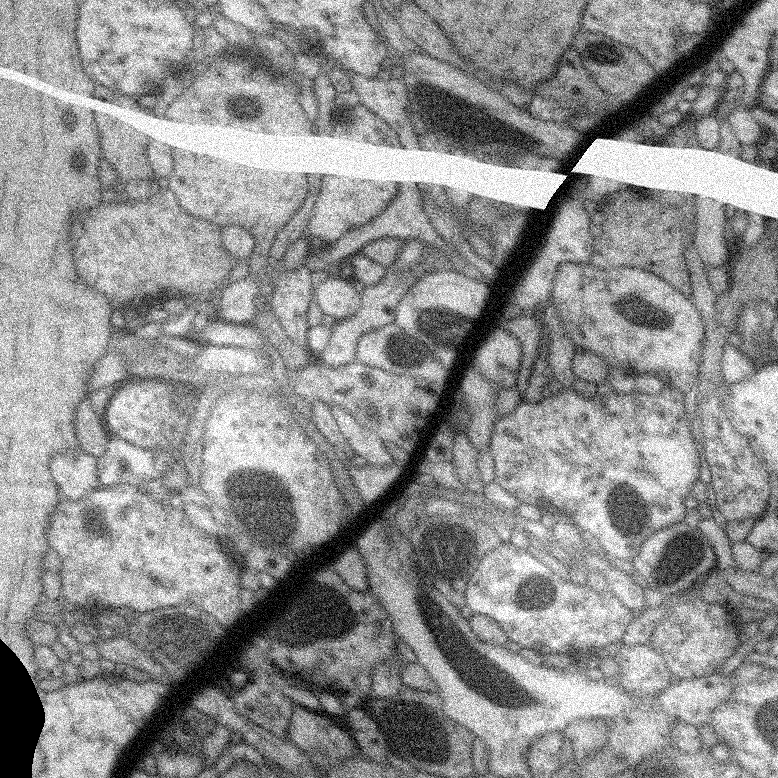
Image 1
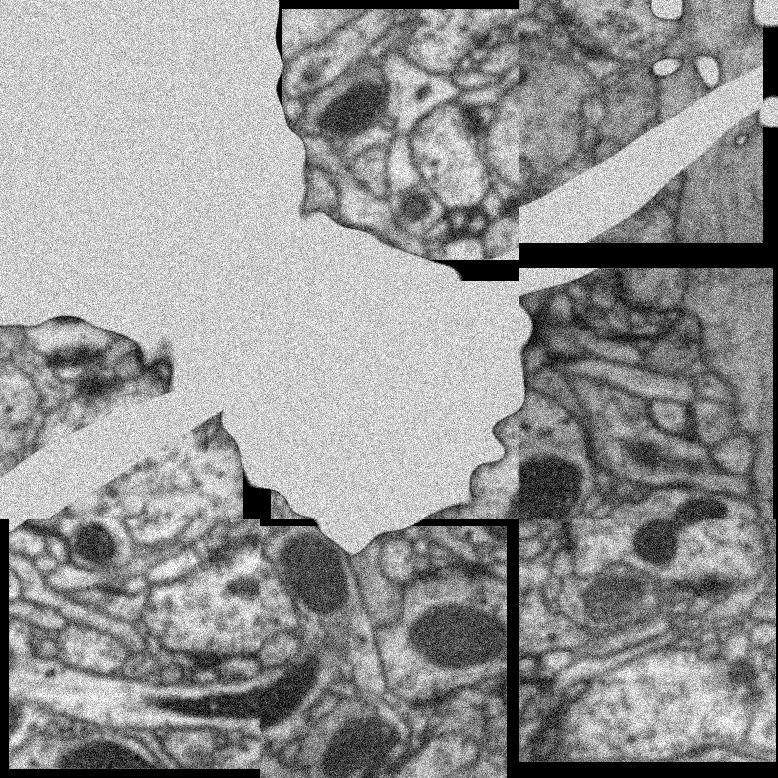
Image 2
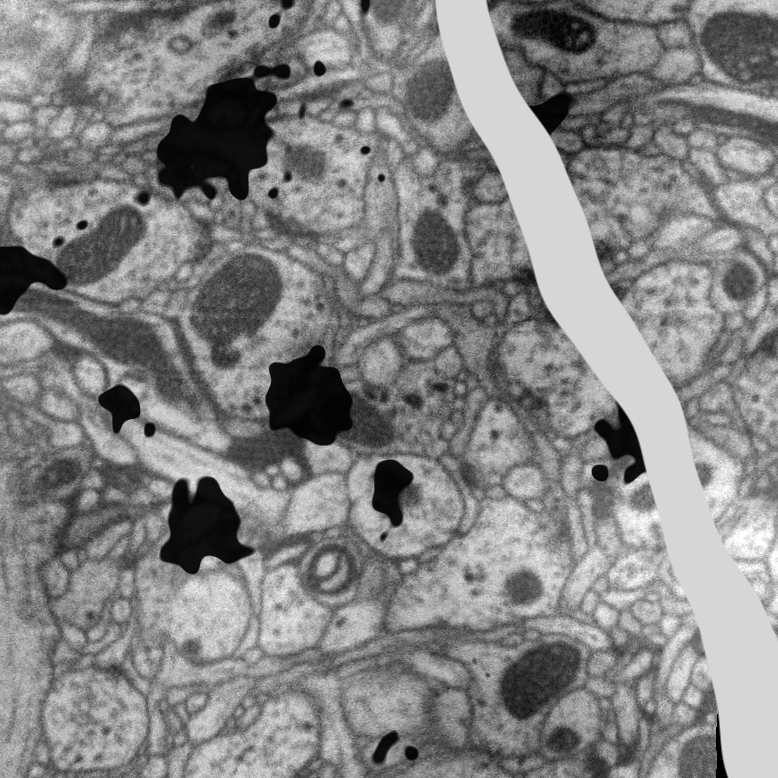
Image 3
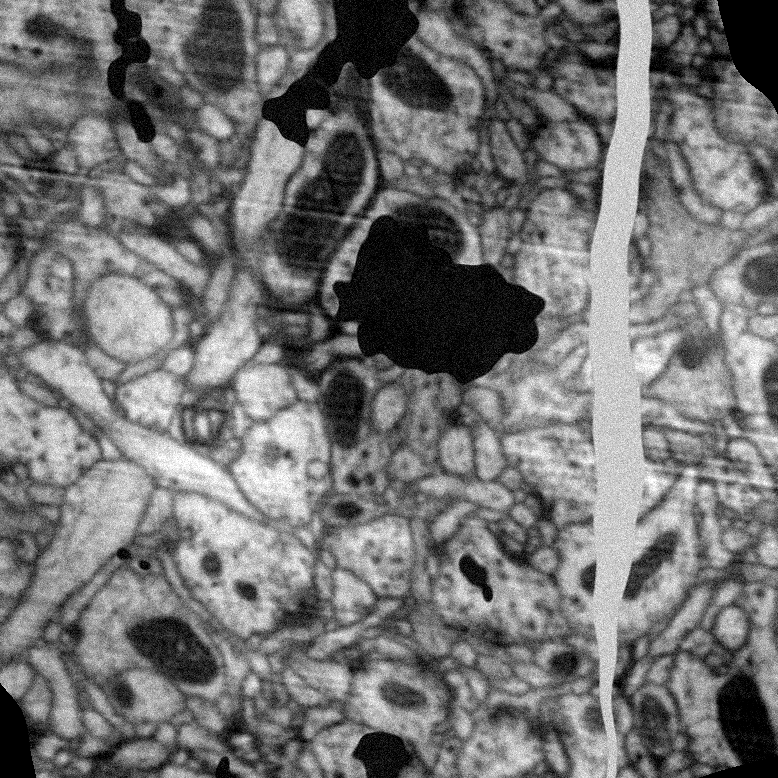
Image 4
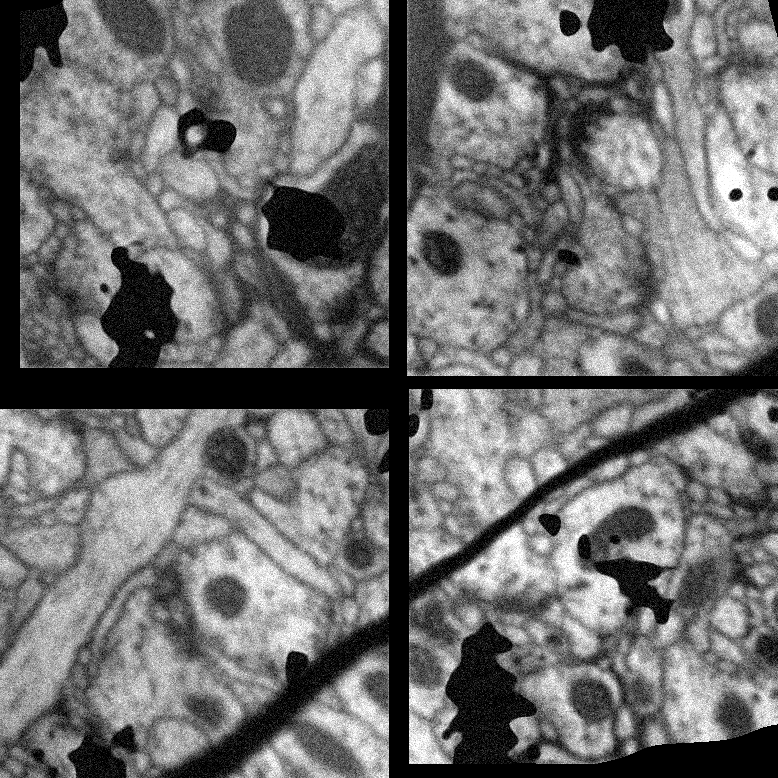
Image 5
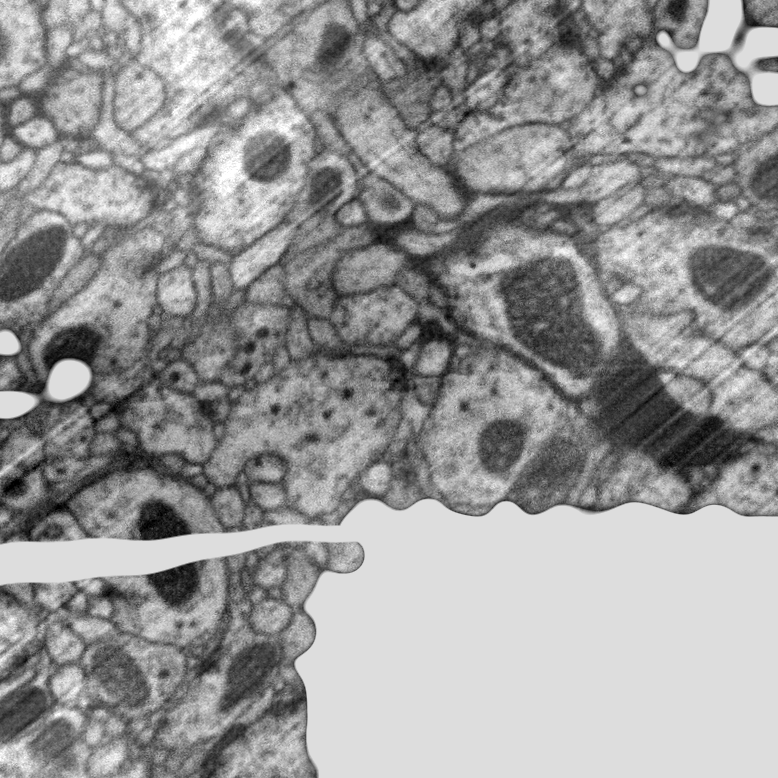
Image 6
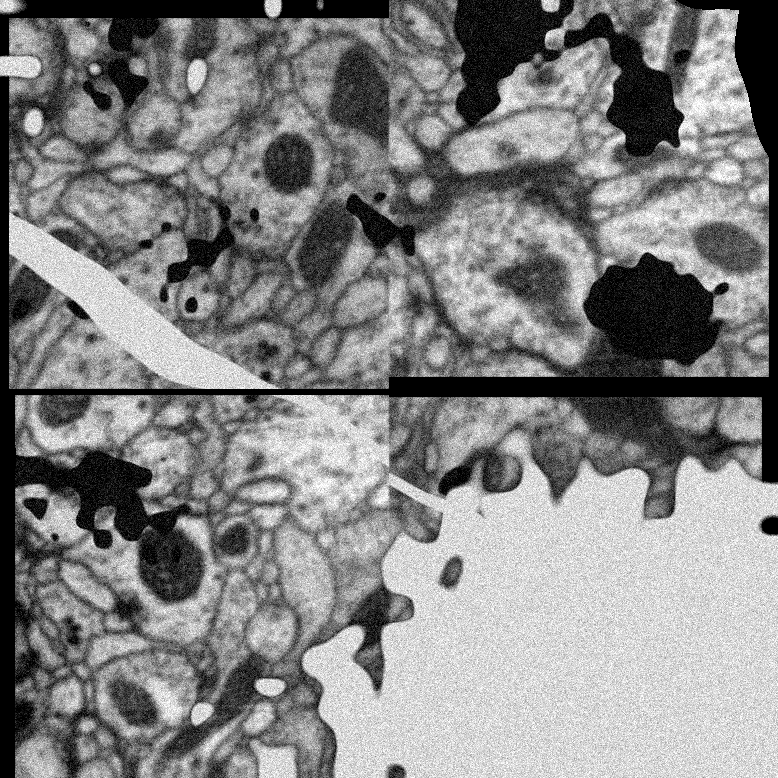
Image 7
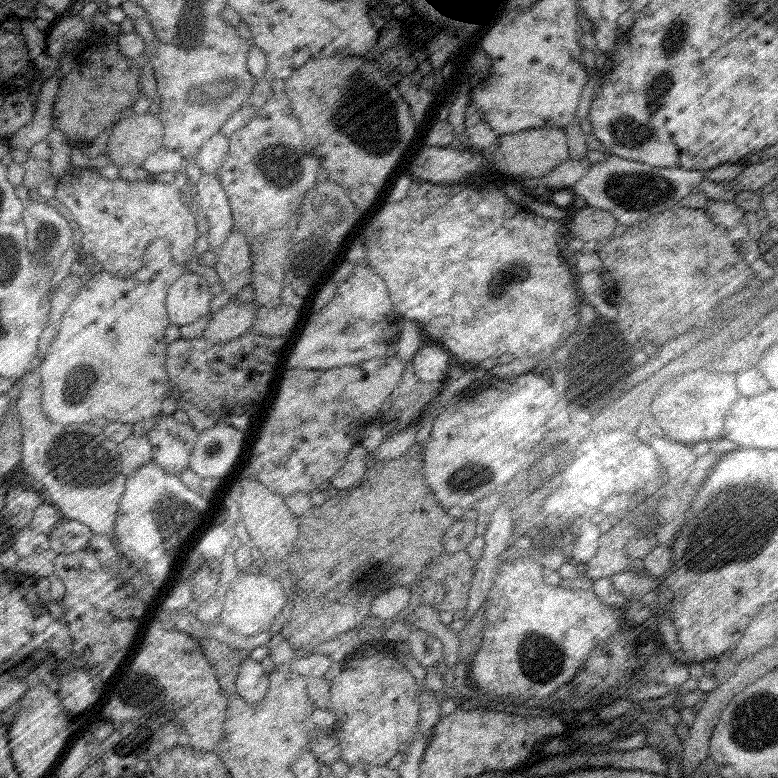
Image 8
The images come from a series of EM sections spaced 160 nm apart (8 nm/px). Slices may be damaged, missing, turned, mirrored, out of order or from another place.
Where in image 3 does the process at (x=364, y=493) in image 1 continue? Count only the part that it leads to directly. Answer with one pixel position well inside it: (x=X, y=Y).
(x=380, y=364)

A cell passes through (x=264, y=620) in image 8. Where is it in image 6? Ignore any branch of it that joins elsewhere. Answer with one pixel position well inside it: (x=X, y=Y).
(x=271, y=617)

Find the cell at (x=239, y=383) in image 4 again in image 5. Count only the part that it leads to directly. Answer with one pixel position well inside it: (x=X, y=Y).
(x=295, y=434)

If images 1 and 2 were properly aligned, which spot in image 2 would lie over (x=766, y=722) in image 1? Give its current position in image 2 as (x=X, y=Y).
(x=20, y=717)

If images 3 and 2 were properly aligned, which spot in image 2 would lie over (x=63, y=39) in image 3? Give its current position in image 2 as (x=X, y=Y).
(x=739, y=728)

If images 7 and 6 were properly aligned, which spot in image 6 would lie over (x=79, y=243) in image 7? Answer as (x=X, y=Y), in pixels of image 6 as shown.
(x=60, y=234)

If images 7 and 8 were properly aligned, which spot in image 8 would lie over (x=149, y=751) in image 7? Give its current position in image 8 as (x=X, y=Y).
(x=130, y=720)

